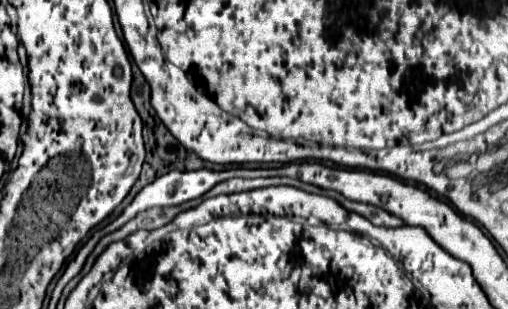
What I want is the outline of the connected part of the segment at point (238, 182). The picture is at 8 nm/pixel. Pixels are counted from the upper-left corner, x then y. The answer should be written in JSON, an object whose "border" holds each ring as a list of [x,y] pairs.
{"border":[[[228,179],[228,181],[222,181],[216,187],[212,187],[212,191],[208,191],[208,197],[216,197],[220,193],[250,191],[250,189],[258,189],[258,187],[266,187],[266,185],[272,185],[272,179]]]}

